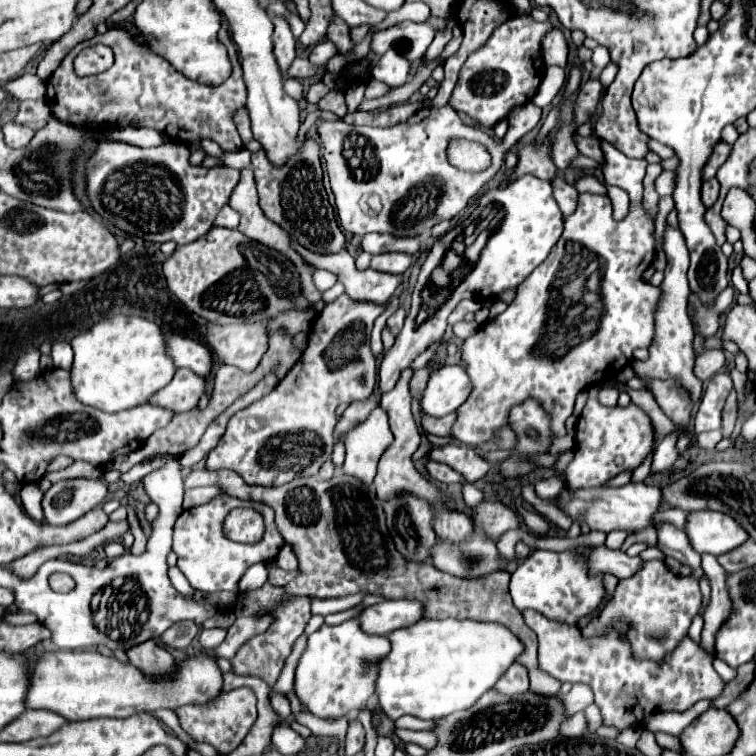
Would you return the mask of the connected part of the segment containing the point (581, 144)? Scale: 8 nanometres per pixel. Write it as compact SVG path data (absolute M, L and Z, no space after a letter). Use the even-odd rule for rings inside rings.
M575 136L575 144L577 144L577 148L579 148L579 152L583 154L583 156L587 156L587 158L593 158L595 162L599 162L599 164L603 164L605 162L605 156L603 156L603 150L601 150L601 146L599 146L599 138L593 138L593 136L589 136L589 138L583 138L583 136Z

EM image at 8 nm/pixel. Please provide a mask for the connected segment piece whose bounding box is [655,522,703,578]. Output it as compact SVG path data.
M659 522L655 526L657 530L657 548L665 554L671 556L675 560L679 560L681 564L687 564L693 568L693 576L701 578L703 570L701 570L701 556L697 552L693 552L687 536L683 530L677 530L675 524L669 522Z

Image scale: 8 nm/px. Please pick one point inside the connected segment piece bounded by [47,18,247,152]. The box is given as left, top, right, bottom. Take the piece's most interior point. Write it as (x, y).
(141, 89)

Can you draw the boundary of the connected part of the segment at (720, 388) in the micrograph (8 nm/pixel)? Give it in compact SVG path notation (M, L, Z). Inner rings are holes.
M715 374L703 392L697 416L695 416L695 430L719 430L721 428L721 410L724 408L725 398L733 390L733 382L729 374Z

